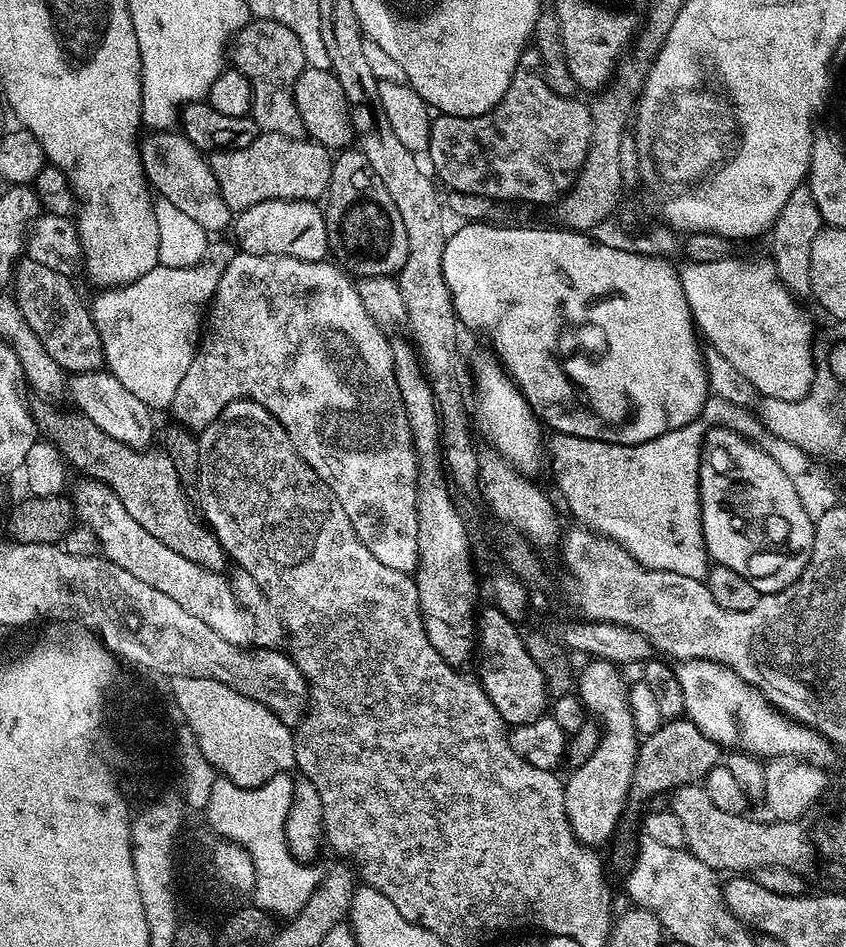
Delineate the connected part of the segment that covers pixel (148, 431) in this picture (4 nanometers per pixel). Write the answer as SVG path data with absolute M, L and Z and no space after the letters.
M77 372L68 379L69 399L74 400L75 409L84 415L100 430L109 434L115 441L141 450L151 447L154 438L153 411L144 402L139 401L130 390L114 378L111 372Z

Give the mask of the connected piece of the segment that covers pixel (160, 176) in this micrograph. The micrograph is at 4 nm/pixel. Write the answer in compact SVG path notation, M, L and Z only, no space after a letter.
M152 130L139 141L140 161L148 186L159 199L171 202L183 210L188 217L194 218L205 232L215 234L231 225L234 213L226 206L222 190L214 178L212 168L208 165L208 156L191 144L179 131Z

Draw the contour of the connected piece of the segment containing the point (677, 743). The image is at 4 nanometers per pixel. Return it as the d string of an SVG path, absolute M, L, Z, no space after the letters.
M687 718L665 720L647 737L640 741L640 749L636 755L634 778L630 782L628 799L633 805L644 804L651 796L671 793L687 784L700 784L707 781L710 770L721 763L722 749L715 744L694 722Z

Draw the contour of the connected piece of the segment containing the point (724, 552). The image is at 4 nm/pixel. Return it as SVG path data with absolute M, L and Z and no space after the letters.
M712 426L704 433L700 517L709 557L745 576L762 594L781 592L810 562L816 525L806 514L794 482L759 444L727 426Z

